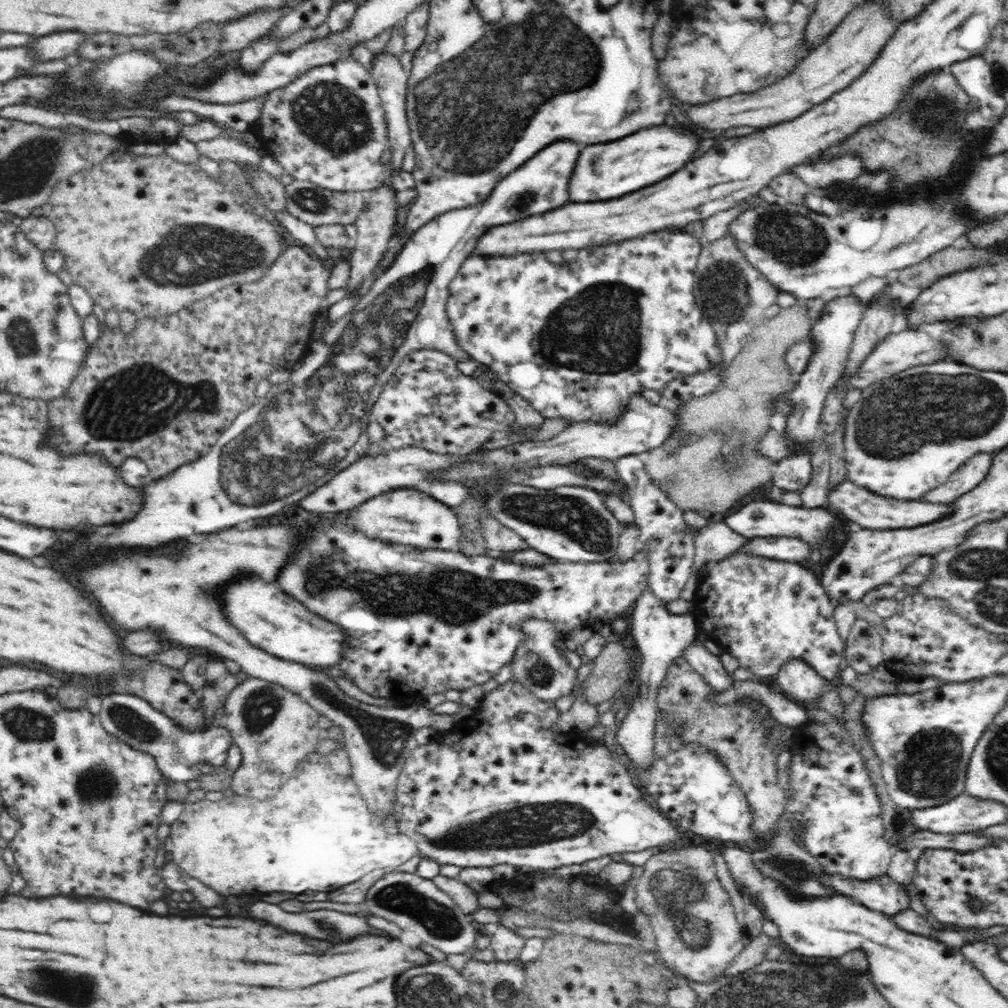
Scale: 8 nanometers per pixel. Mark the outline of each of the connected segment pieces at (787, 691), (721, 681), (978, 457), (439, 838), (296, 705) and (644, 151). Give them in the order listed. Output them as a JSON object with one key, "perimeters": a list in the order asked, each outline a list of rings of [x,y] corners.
{"perimeters":[[[[799,659],[784,664],[774,677],[784,695],[800,704],[818,700],[828,689],[826,681],[819,673]]],[[[692,642],[684,652],[683,658],[692,668],[704,677],[710,689],[720,693],[731,690],[735,684],[734,678],[715,656],[704,647],[704,642]]],[[[980,452],[968,458],[962,466],[958,467],[946,482],[922,495],[919,500],[932,504],[953,503],[965,492],[971,491],[979,482],[987,477],[987,472],[992,466],[994,452]]],[[[514,679],[506,684],[494,688],[488,696],[478,705],[478,710],[466,718],[466,732],[456,744],[440,746],[442,742],[430,741],[424,745],[417,745],[412,755],[406,760],[396,784],[396,802],[393,816],[396,819],[398,830],[413,837],[423,858],[436,861],[440,865],[454,864],[461,867],[494,866],[496,864],[512,864],[516,868],[536,870],[556,870],[561,866],[571,864],[581,865],[587,860],[596,860],[602,856],[612,855],[619,857],[622,852],[639,852],[646,848],[676,847],[682,838],[680,832],[674,828],[674,823],[658,808],[652,807],[642,799],[643,792],[637,784],[635,774],[632,772],[625,758],[618,758],[604,744],[590,744],[588,742],[568,742],[566,736],[554,732],[554,726],[560,718],[554,701],[542,701],[523,688],[520,682]]],[[[254,676],[228,694],[224,708],[221,725],[230,731],[233,744],[242,753],[242,764],[234,771],[231,789],[236,795],[256,800],[276,796],[297,765],[314,752],[320,740],[318,712],[298,694]]],[[[687,121],[686,126],[682,126],[682,128],[678,128],[678,126],[680,126],[680,124],[676,126],[669,126],[668,124],[662,123],[661,125],[655,126],[654,128],[640,128],[638,132],[634,132],[634,134],[630,134],[630,136],[622,138],[622,140],[614,140],[614,142],[606,142],[606,144],[585,145],[586,148],[584,148],[584,150],[580,152],[580,156],[578,156],[578,162],[576,162],[576,168],[574,168],[572,180],[568,182],[568,194],[570,194],[570,200],[572,200],[572,202],[596,202],[596,200],[610,200],[610,198],[620,198],[620,196],[624,196],[624,194],[636,192],[636,190],[640,190],[640,188],[644,188],[644,186],[650,186],[650,184],[654,184],[654,182],[661,182],[664,180],[664,178],[668,178],[668,176],[680,171],[680,168],[686,166],[686,163],[690,163],[694,160],[694,154],[700,146],[700,138],[698,138],[698,134],[700,134],[700,132],[704,132],[704,129],[698,126],[692,126],[692,122],[689,121]]]]}

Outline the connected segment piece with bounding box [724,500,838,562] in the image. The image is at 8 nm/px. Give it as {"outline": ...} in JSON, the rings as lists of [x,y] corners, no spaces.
{"outline":[[[750,502],[746,506],[742,506],[740,510],[736,510],[734,514],[730,514],[724,518],[728,527],[732,527],[734,531],[740,535],[751,539],[752,537],[798,537],[804,542],[808,542],[811,546],[810,562],[818,562],[822,552],[818,549],[820,542],[827,536],[832,526],[836,526],[836,516],[829,511],[829,506],[818,508],[806,508],[788,506],[787,504],[768,502]]]}

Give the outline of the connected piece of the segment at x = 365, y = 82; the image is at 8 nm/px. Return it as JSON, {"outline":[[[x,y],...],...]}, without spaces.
{"outline":[[[350,56],[332,64],[311,68],[282,88],[267,93],[260,116],[250,126],[250,130],[258,136],[258,143],[272,156],[272,160],[279,161],[286,173],[295,180],[306,180],[328,190],[365,194],[374,188],[388,185],[395,190],[400,205],[411,203],[412,206],[416,202],[413,175],[403,169],[393,172],[389,164],[380,162],[382,152],[391,145],[379,88],[372,73]]]}

